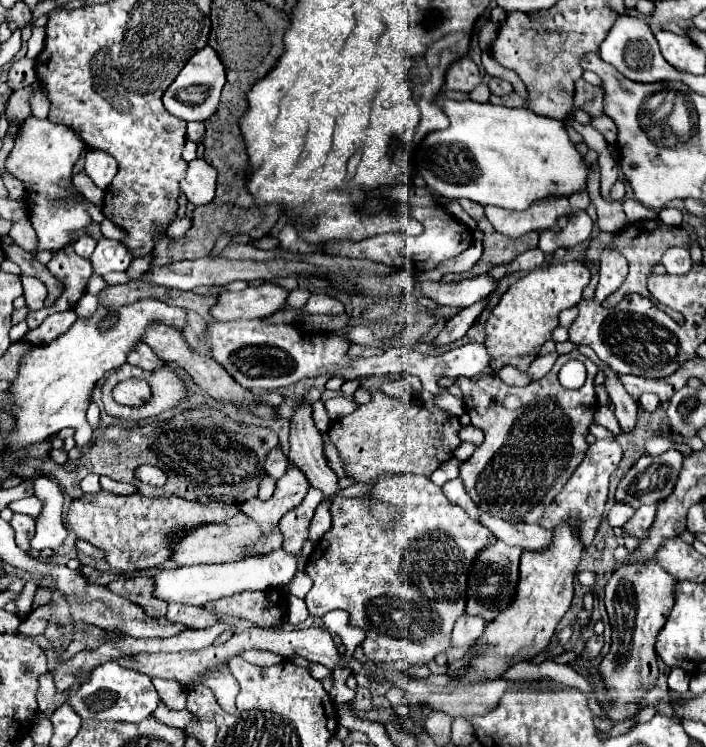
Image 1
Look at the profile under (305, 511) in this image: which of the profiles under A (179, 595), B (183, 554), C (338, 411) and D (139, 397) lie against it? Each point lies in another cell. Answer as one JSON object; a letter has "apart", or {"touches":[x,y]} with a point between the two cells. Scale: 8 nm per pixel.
{"A":{"touches":[290,552]},"B":{"touches":[282,534]},"C":"apart","D":"apart"}

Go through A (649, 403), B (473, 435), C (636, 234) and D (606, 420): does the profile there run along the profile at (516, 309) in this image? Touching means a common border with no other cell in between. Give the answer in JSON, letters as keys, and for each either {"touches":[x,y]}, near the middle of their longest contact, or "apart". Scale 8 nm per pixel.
{"A":"apart","B":"apart","C":{"touches":[590,277]},"D":"apart"}

